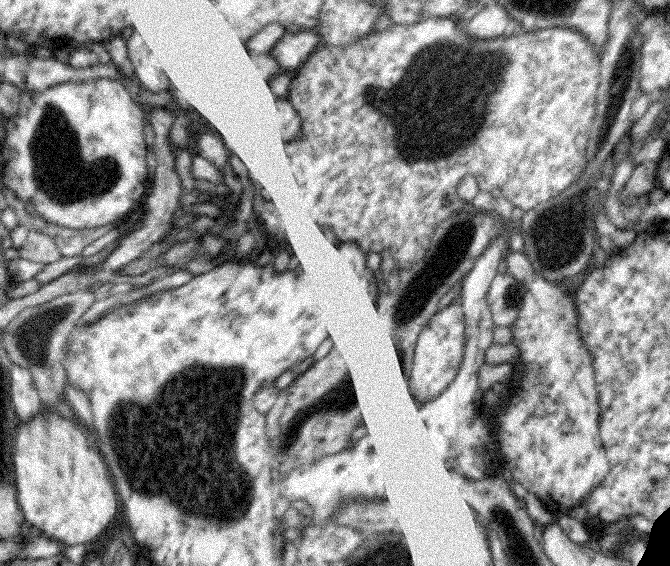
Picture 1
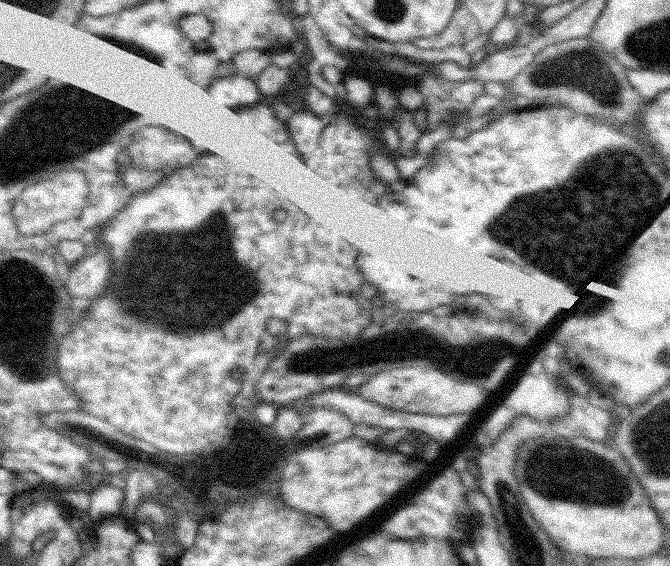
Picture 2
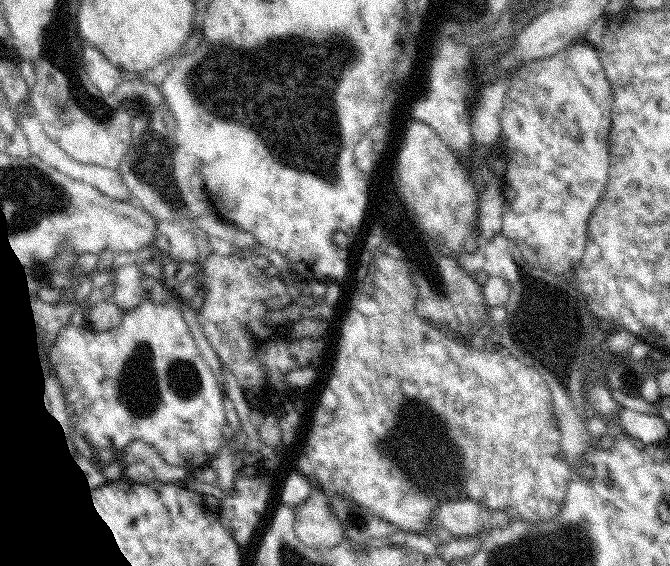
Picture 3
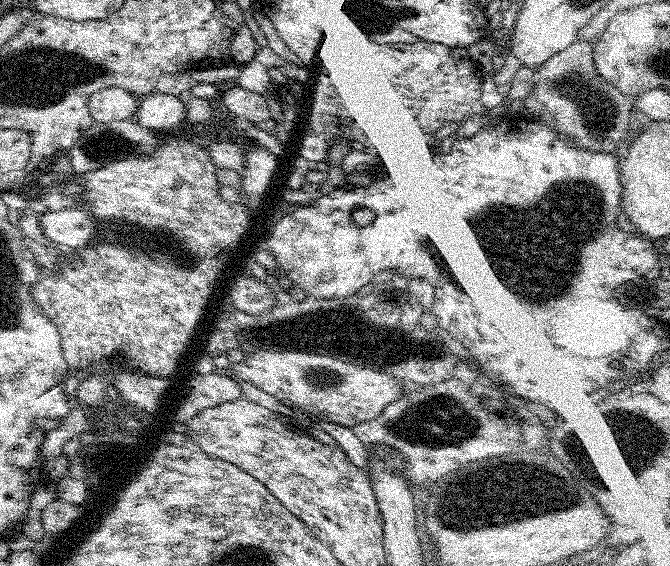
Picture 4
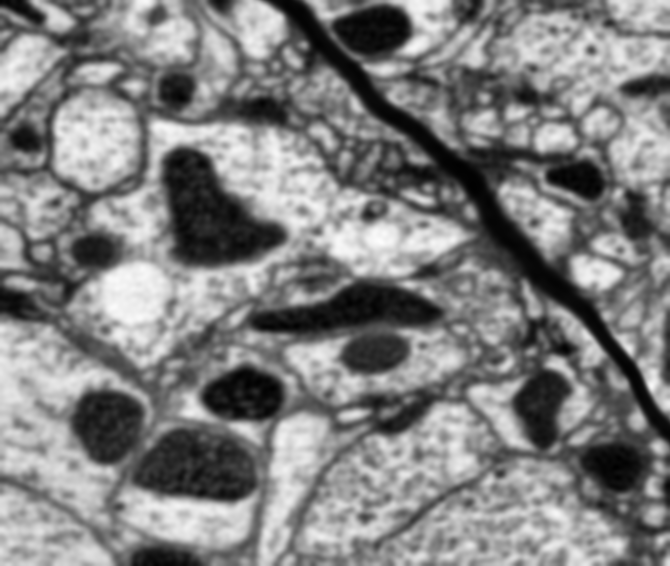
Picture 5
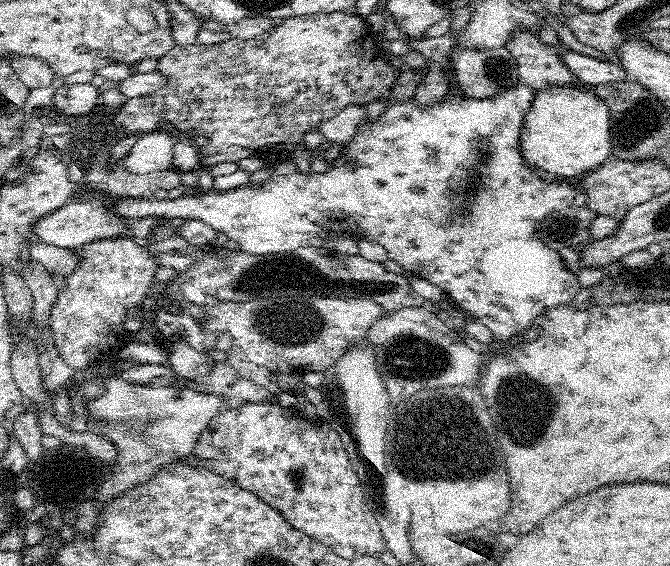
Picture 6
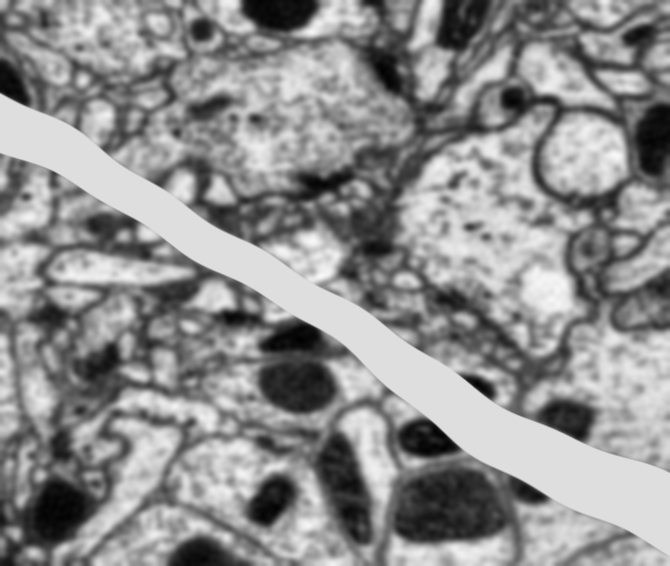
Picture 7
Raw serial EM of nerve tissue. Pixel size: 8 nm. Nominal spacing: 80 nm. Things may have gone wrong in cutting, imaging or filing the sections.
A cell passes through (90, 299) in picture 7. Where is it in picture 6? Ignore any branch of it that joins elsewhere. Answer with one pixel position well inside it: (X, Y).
(65, 262)

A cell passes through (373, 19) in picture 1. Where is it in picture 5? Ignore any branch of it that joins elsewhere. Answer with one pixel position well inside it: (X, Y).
(599, 124)

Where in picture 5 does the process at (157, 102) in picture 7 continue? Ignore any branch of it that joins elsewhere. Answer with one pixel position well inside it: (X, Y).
(486, 121)

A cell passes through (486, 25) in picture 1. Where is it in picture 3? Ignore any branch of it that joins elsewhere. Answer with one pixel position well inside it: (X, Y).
(462, 516)

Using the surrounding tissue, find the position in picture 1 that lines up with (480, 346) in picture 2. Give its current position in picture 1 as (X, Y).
(320, 398)

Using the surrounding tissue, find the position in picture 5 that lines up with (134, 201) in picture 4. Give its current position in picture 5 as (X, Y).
(551, 234)

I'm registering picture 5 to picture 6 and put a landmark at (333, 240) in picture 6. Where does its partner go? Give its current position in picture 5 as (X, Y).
(323, 265)

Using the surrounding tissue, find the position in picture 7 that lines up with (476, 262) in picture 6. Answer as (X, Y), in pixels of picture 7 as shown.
(505, 285)

